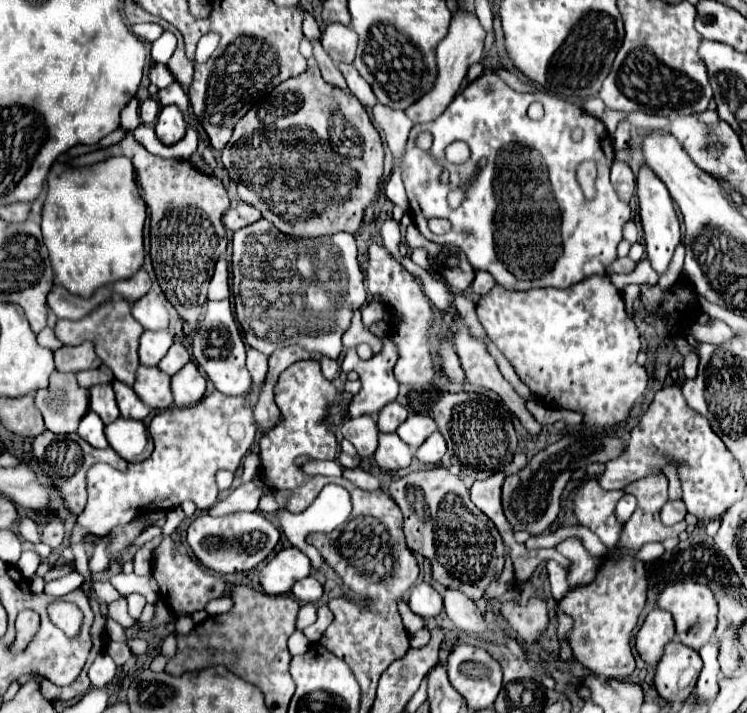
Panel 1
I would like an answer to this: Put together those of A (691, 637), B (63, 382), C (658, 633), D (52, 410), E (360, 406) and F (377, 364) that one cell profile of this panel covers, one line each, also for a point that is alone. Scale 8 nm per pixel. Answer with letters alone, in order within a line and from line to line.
A
B D
C
E F

